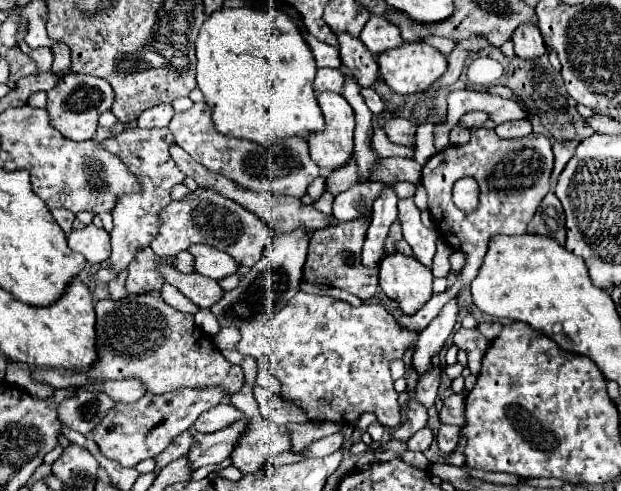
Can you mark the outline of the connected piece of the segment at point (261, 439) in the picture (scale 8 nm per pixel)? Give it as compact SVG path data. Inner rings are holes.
M252 419L248 431L232 453L232 465L242 473L255 473L272 457L290 451L290 431L268 419Z

